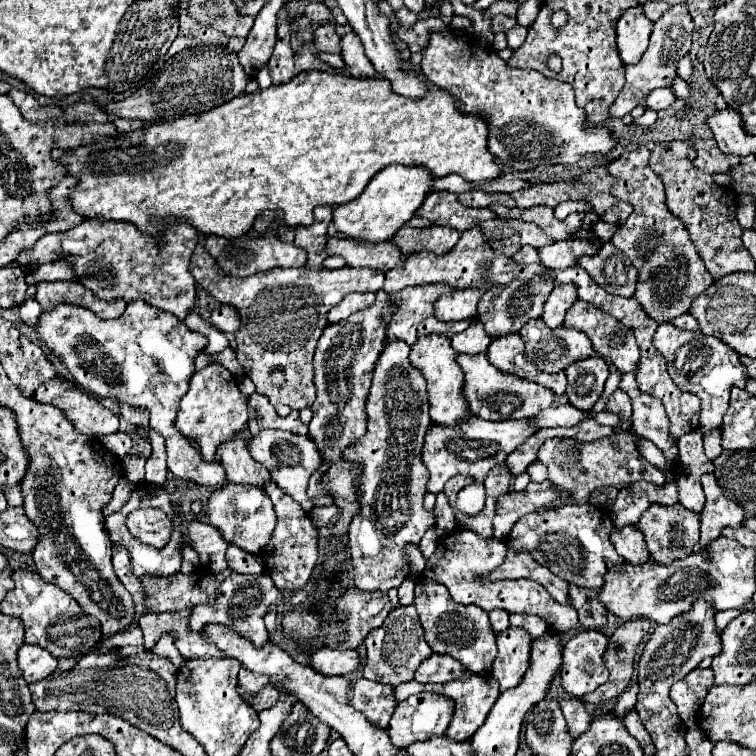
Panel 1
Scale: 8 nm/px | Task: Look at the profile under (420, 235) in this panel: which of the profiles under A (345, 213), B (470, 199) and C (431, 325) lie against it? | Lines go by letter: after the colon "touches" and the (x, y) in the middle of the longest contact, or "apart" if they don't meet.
A: touches (397, 231)
B: apart
C: apart

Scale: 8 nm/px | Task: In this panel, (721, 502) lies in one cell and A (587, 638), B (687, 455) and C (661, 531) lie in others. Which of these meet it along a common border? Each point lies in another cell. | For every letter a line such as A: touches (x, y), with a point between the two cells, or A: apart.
A: apart
B: touches (704, 496)
C: touches (699, 530)

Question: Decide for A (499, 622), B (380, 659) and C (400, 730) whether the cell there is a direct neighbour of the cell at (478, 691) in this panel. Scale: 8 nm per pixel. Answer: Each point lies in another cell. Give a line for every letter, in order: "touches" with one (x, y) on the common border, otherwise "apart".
A: apart
B: touches (403, 683)
C: touches (439, 694)

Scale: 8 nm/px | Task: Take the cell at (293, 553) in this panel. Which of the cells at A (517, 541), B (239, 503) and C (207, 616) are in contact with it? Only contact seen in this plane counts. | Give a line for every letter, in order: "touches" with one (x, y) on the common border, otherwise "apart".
A: apart
B: touches (275, 517)
C: touches (274, 583)

